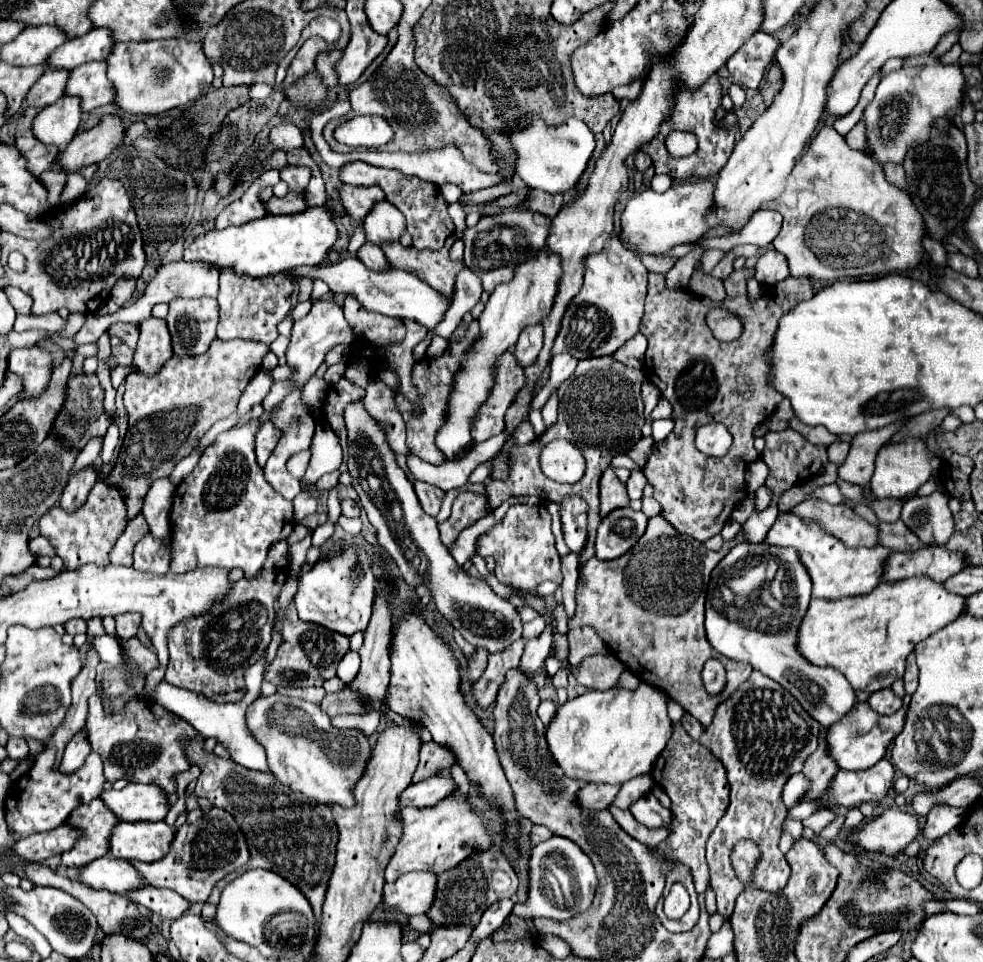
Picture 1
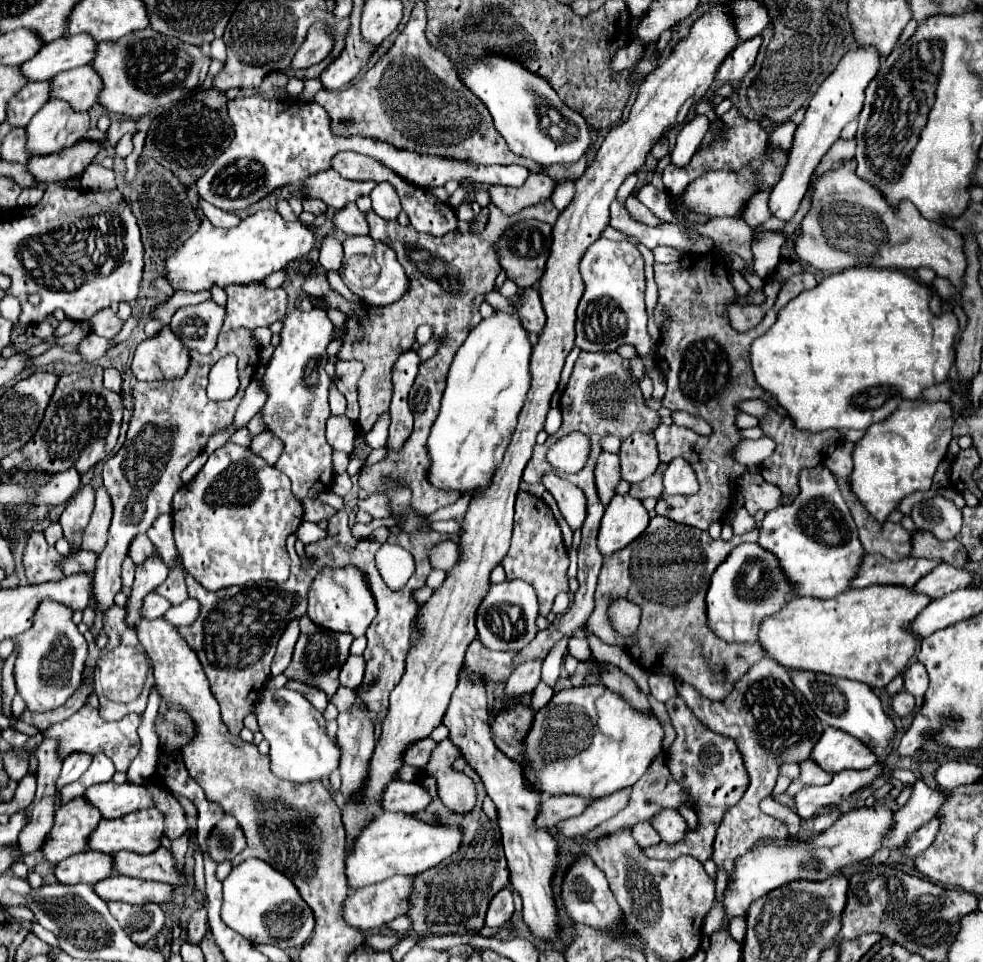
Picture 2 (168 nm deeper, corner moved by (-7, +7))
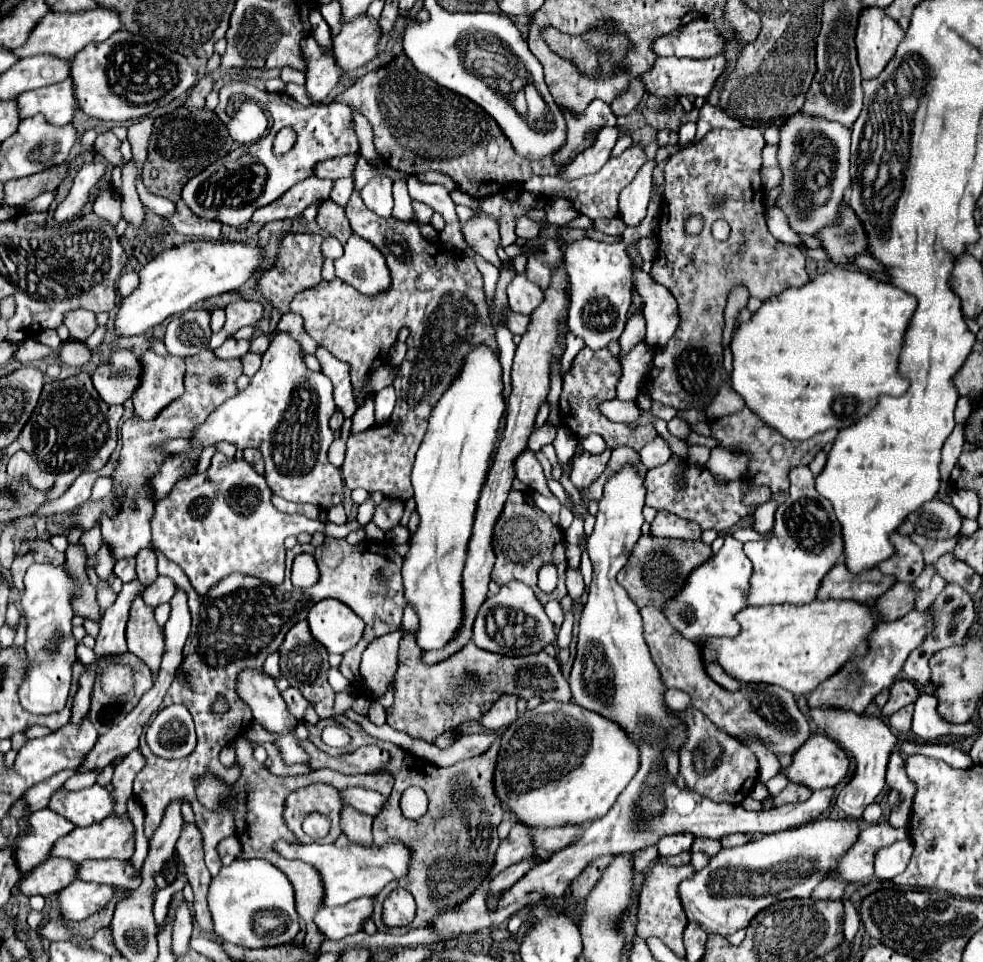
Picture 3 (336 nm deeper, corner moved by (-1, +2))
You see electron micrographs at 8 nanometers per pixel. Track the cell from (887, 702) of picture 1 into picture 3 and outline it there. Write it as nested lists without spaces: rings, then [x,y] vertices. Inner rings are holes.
[[[907,705],[889,717],[889,725],[897,733],[909,733],[911,731],[911,719],[913,719],[913,705]]]

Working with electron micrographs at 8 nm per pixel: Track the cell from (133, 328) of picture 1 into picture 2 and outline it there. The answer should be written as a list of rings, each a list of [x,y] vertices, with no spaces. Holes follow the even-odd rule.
[[[103,308],[95,316],[91,316],[89,326],[91,326],[91,332],[95,332],[97,336],[113,338],[121,330],[123,322],[115,316],[115,312],[111,308]]]

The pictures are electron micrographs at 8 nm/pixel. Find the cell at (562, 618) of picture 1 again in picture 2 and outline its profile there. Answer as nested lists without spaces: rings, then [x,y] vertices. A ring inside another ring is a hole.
[[[565,637],[556,642],[551,652],[545,658],[541,669],[541,680],[552,689],[561,673],[562,661],[567,649],[569,638]]]

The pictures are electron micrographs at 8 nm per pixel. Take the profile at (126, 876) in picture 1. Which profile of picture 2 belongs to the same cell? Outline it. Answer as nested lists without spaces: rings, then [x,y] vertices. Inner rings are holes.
[[[77,852],[67,856],[55,866],[55,878],[63,884],[97,884],[105,876],[113,874],[113,860],[103,852]]]

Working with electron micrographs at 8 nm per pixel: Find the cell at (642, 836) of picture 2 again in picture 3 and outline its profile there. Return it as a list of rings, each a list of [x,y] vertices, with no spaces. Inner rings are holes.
[[[645,847],[645,849],[635,851],[633,857],[635,857],[635,867],[637,867],[637,871],[643,873],[643,871],[659,857],[659,853],[657,853],[657,847]]]

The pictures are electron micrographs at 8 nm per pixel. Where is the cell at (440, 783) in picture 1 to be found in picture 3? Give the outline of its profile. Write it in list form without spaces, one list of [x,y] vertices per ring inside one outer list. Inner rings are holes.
[[[349,787],[349,789],[343,789],[339,793],[349,805],[353,805],[361,813],[367,813],[367,815],[373,815],[373,817],[379,815],[383,811],[383,807],[387,805],[387,801],[389,801],[385,795],[381,795],[379,791],[373,791],[373,789]]]

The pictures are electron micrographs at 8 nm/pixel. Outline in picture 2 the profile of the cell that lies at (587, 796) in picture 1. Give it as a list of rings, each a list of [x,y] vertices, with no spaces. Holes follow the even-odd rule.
[[[545,796],[543,804],[539,806],[539,816],[535,818],[535,824],[541,828],[555,828],[557,822],[579,816],[589,802],[581,796]]]

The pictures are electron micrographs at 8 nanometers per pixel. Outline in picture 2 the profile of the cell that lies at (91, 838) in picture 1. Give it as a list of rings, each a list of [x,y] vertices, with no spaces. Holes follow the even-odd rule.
[[[85,798],[69,800],[55,810],[55,822],[41,854],[47,862],[59,864],[63,858],[87,850],[87,838],[97,828],[101,814]]]

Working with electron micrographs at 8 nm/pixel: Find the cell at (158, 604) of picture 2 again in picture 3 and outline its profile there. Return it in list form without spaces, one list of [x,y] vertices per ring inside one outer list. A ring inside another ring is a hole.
[[[157,577],[145,591],[143,591],[143,601],[149,607],[157,607],[161,603],[167,603],[175,595],[175,585],[169,577]]]

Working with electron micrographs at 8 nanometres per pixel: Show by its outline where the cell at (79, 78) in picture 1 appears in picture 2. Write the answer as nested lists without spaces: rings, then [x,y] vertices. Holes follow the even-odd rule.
[[[87,64],[83,68],[67,70],[55,76],[51,82],[51,98],[65,100],[71,104],[73,110],[85,112],[89,110],[101,92],[101,78],[95,74],[95,70]]]

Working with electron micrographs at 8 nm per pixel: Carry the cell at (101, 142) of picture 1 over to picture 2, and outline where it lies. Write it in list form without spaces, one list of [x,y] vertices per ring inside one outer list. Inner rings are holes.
[[[79,142],[63,152],[55,152],[51,156],[33,156],[27,162],[27,172],[35,178],[37,184],[51,184],[51,182],[65,182],[71,176],[79,176],[101,152],[97,142]]]

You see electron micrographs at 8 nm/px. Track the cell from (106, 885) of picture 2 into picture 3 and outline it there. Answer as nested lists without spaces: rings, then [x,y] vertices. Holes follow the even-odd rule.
[[[75,881],[69,889],[59,893],[59,911],[63,917],[73,921],[83,921],[93,913],[101,911],[111,899],[115,899],[119,889],[111,885],[101,885],[93,881]]]

